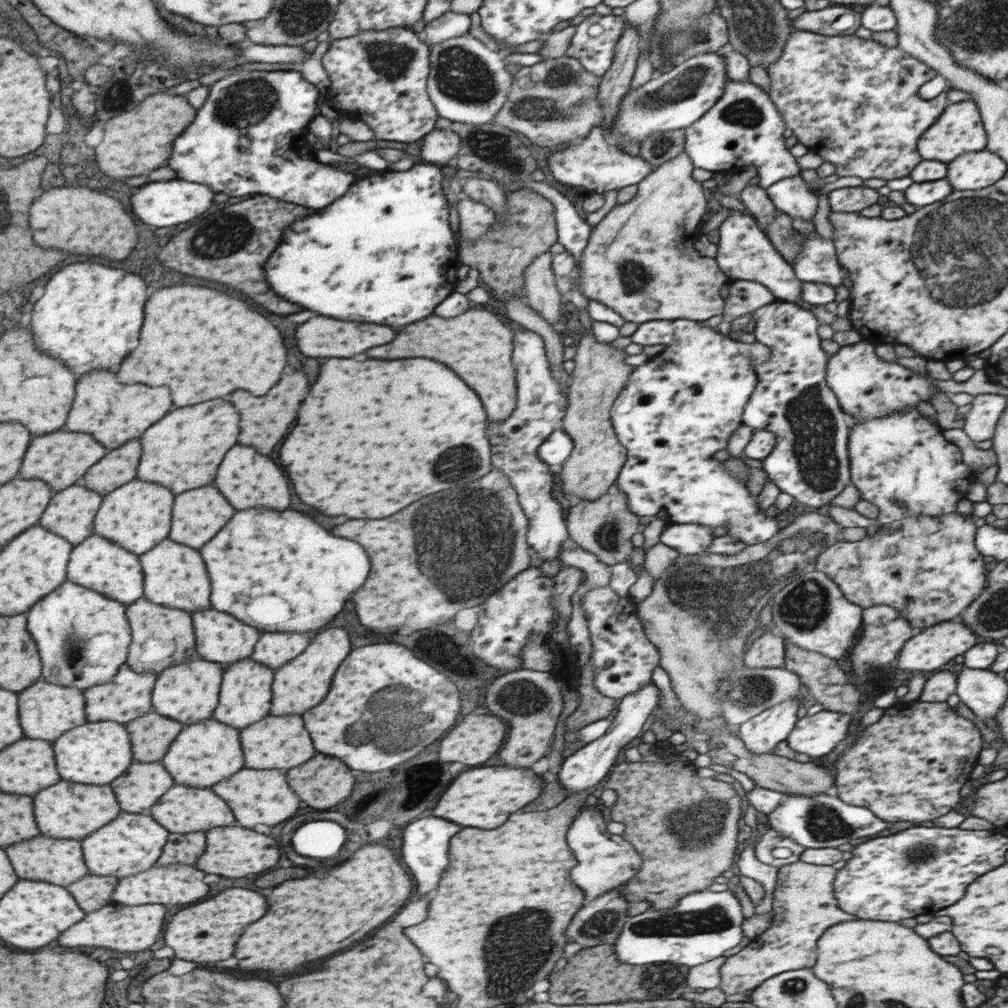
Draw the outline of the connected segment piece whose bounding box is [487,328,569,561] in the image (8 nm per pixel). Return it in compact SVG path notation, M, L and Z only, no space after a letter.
M516 330L513 338L512 364L516 371L517 400L516 408L508 420L488 423L487 437L491 448L491 464L493 468L507 474L511 485L518 495L518 500L525 516L528 518L527 541L532 552L538 554L538 558L544 561L559 560L561 544L569 537L567 522L564 520L562 505L552 495L554 492L554 473L548 464L540 462L538 449L546 437L555 432L560 422L566 415L568 395L560 390L560 383L552 376L550 363L545 353L543 338L531 330Z

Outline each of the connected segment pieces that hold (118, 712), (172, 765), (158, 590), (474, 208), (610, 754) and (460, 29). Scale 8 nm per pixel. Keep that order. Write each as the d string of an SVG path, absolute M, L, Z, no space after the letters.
M124 664L124 670L118 672L118 676L112 682L91 686L83 693L86 695L86 715L90 722L100 722L104 720L113 720L114 722L123 722L126 725L131 720L136 720L150 710L150 696L154 696L152 688L155 688L154 682L158 676L154 672L139 672L132 667Z
M213 717L188 724L183 727L180 738L175 738L176 746L172 746L172 750L168 749L168 758L162 758L161 762L175 779L175 784L187 783L192 788L211 789L246 765L239 731Z
M166 538L154 549L139 555L144 570L144 596L162 606L195 613L210 608L210 580L195 547Z
M466 196L459 198L456 213L460 219L458 241L475 240L484 236L496 221L492 208Z
M652 680L640 690L618 700L618 712L606 734L563 759L558 776L562 786L567 790L567 797L590 789L602 781L602 778L610 772L609 768L616 764L620 750L625 750L632 745L641 734L640 732L648 726L652 714L658 710L659 702L660 690Z
M448 11L436 20L430 21L422 32L422 42L426 45L438 45L448 39L468 35L471 18L468 14Z

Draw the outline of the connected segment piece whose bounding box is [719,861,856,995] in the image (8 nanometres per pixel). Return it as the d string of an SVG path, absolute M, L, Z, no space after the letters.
M801 861L779 868L773 893L771 929L725 960L720 967L720 990L726 995L744 993L781 972L811 969L815 965L818 936L838 922L856 920L838 907L832 888L837 872L831 865L819 866Z

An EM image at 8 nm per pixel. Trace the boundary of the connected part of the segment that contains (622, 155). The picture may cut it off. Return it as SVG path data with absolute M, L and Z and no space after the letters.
M602 126L591 128L582 143L572 144L562 151L552 153L548 159L548 164L554 178L560 184L576 188L583 187L600 195L628 186L638 186L655 169L640 155L632 156L609 144L606 141Z

